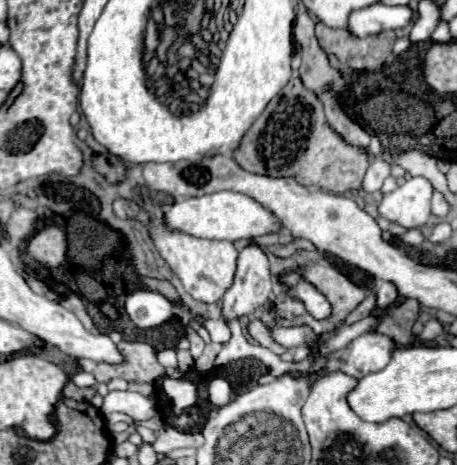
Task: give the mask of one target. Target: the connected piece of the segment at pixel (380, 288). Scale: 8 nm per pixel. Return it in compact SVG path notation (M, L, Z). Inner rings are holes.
M377 280L375 282L375 292L377 292L377 308L379 310L389 308L399 298L399 292L397 292L395 284L385 282L385 280Z

